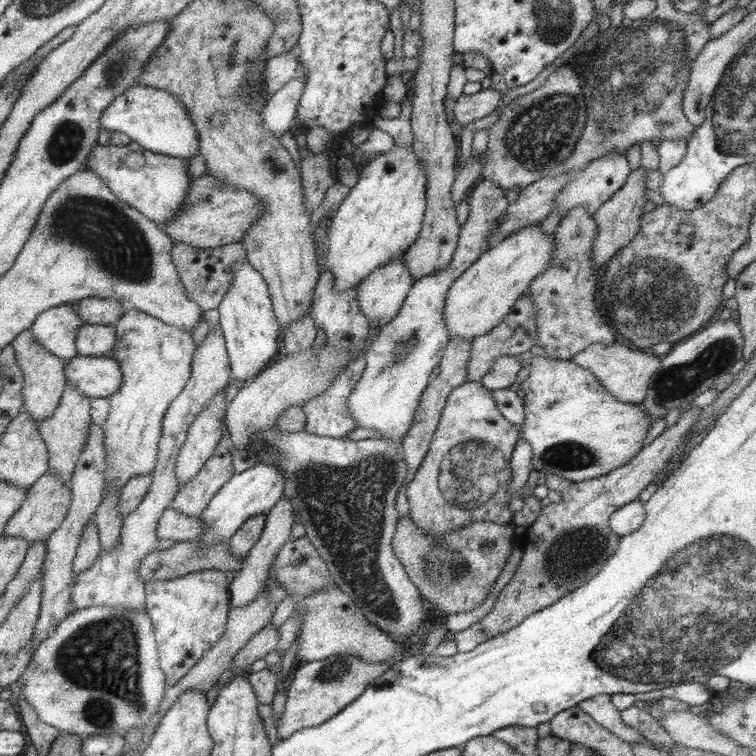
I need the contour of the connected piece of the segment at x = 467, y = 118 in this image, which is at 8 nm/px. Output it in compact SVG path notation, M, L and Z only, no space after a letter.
M490 87L474 94L461 93L456 98L452 109L454 120L463 127L471 121L490 115L495 107L499 106L499 100L503 95Z

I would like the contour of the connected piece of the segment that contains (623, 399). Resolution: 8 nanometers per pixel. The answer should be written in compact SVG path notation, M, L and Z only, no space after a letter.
M616 341L609 346L591 344L587 348L583 348L581 352L577 352L571 360L578 367L589 370L614 400L620 401L622 404L633 405L639 405L644 400L652 374L661 364L661 357L653 354L652 351L636 347L632 350L624 343Z

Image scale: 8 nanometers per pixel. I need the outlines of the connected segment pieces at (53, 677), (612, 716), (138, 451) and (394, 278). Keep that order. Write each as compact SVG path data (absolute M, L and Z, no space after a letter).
M89 606L87 608L75 609L66 618L63 618L54 628L54 634L43 640L37 648L34 649L32 658L21 674L20 680L13 682L9 689L13 695L23 694L23 698L29 702L29 706L37 712L39 720L56 728L60 733L71 734L73 736L122 736L133 727L138 730L149 721L149 717L157 711L161 699L163 699L163 691L165 691L165 678L157 663L158 647L153 635L153 626L149 616L145 613L138 612L135 609L127 609L126 607L111 606Z
M596 694L588 699L581 700L577 707L620 740L629 744L640 743L653 749L659 749L658 746L645 740L637 731L628 726L628 722L623 723L621 721L619 716L620 710L617 710L611 704L611 694Z
M128 305L113 326L115 345L105 356L117 360L123 377L116 392L107 397L109 411L101 426L105 444L104 490L121 488L131 476L151 474L157 460L163 414L185 386L196 348L189 332L163 324Z
M403 255L380 265L357 283L357 302L368 324L383 326L395 317L413 278L404 266Z

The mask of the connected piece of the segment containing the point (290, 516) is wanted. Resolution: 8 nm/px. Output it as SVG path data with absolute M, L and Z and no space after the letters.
M281 496L269 512L265 514L265 524L257 542L244 556L245 561L241 565L241 569L237 574L230 576L228 581L229 607L231 609L247 607L250 602L259 595L261 588L266 588L265 580L267 580L267 570L269 564L273 562L273 556L277 554L281 545L290 538L290 530L293 523L296 522L293 506L289 504L285 496Z

